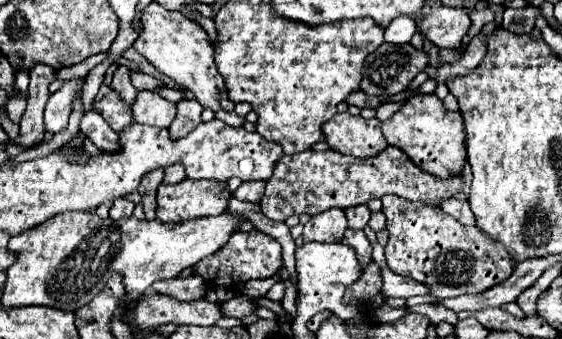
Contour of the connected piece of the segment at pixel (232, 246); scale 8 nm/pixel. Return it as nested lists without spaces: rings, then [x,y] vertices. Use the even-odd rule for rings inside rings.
[[[250,230],[250,232],[234,232],[230,240],[214,252],[214,256],[200,260],[194,266],[194,274],[202,276],[206,284],[216,284],[216,286],[228,286],[228,288],[240,288],[252,278],[270,278],[278,272],[282,266],[282,248],[278,240],[272,236],[260,232],[260,230]]]

